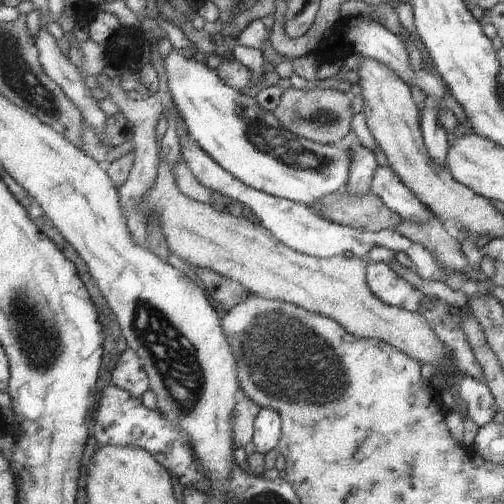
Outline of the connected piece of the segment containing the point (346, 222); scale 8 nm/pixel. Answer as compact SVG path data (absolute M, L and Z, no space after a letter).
M345 188L325 196L315 204L319 218L331 224L373 234L381 230L395 230L399 224L403 224L403 218L389 210L379 196L371 192L367 196L349 196L343 190Z

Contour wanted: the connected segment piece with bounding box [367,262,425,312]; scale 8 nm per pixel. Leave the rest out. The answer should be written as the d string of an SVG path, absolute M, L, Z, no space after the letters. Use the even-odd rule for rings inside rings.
M367 262L367 288L387 306L417 312L425 296L417 292L409 282L399 278L389 264Z

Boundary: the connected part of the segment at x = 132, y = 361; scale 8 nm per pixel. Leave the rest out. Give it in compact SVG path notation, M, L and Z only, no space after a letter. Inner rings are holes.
M125 350L111 372L111 386L117 386L125 392L129 392L135 398L141 398L145 390L149 390L149 378L141 368L139 358L133 350Z

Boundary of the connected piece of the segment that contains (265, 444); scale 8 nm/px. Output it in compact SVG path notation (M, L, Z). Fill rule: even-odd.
M261 408L253 420L253 446L255 452L267 454L275 450L281 438L281 416L277 410Z

